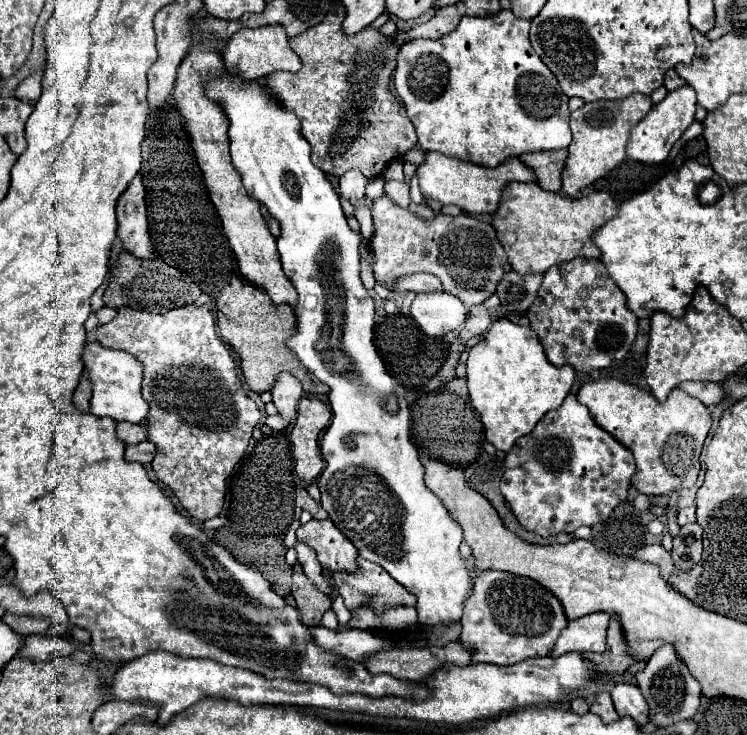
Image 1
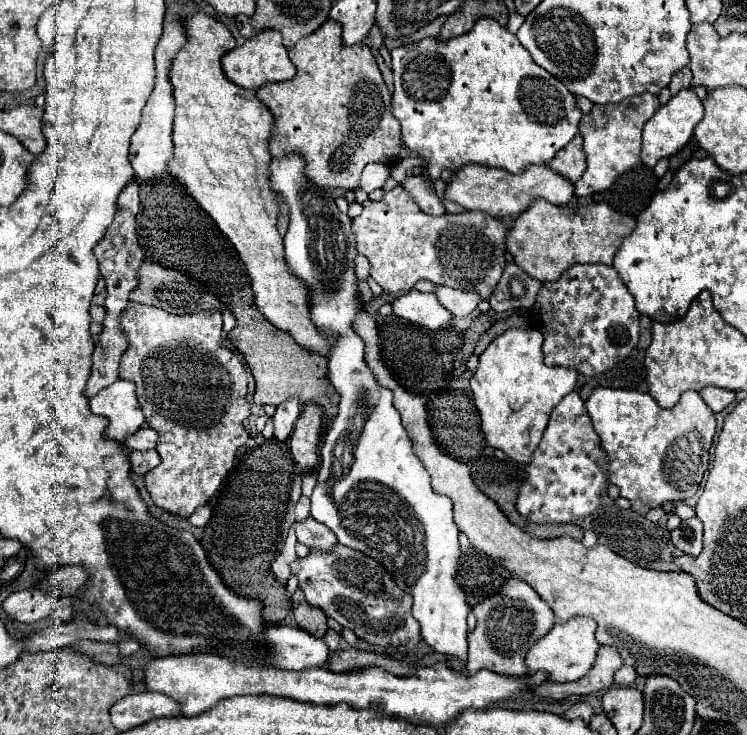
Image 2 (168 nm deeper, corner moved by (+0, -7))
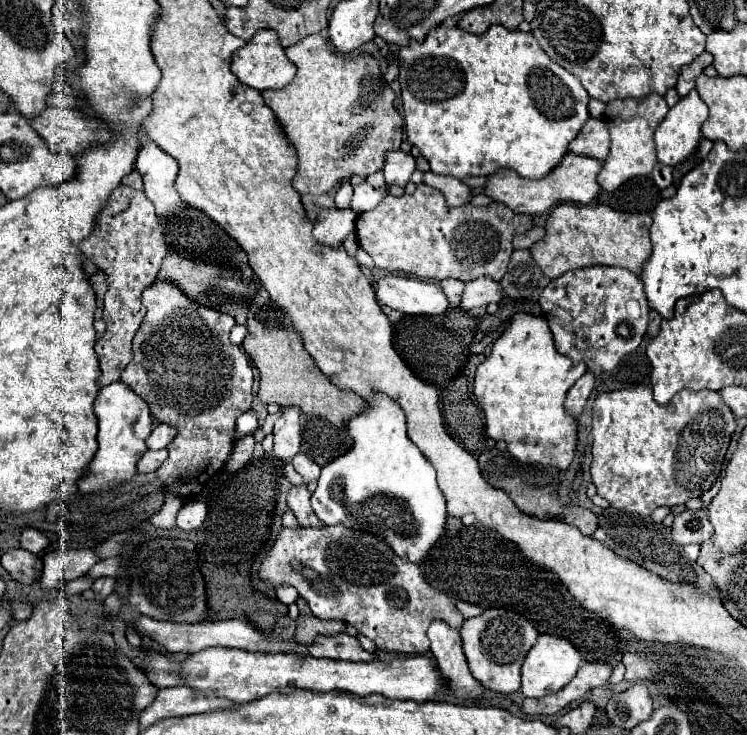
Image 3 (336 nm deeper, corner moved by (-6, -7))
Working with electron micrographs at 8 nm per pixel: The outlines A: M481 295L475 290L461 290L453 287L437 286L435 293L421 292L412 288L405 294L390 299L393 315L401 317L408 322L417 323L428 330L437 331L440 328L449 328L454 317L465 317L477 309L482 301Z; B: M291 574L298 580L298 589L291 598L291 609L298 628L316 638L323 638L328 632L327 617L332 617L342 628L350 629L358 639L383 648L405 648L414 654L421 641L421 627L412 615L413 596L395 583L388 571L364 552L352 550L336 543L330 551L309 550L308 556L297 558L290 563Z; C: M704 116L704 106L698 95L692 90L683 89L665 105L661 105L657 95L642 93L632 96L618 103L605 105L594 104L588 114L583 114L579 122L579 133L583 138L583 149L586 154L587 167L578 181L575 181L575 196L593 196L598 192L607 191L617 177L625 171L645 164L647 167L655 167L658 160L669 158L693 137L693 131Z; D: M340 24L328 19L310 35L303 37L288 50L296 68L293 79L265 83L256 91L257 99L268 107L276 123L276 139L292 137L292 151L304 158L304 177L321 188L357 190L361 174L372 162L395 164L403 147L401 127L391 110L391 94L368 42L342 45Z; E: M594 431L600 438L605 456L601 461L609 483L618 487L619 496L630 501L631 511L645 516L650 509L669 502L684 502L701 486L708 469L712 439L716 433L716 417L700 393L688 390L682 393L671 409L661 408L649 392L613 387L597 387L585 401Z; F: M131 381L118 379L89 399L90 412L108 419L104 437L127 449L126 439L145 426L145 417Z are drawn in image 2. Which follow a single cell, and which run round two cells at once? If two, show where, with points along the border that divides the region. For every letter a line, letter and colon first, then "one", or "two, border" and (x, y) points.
A: two, border (435, 293), (439, 302), (453, 317)
B: two, border (299, 588), (304, 597), (327, 616)
C: two, border (661, 106), (647, 119), (642, 127), (640, 160), (643, 163)
D: one
E: one
F: one

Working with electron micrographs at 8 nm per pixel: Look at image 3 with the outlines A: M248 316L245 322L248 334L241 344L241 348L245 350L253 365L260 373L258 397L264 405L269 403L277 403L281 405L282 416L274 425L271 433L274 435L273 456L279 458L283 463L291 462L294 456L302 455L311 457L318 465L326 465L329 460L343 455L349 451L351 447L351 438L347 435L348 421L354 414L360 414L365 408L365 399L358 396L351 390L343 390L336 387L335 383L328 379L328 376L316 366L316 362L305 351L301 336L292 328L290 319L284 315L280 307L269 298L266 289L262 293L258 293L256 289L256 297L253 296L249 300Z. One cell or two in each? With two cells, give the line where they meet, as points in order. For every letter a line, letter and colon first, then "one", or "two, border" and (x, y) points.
A: two, border (282, 408), (294, 404), (301, 411), (301, 452)

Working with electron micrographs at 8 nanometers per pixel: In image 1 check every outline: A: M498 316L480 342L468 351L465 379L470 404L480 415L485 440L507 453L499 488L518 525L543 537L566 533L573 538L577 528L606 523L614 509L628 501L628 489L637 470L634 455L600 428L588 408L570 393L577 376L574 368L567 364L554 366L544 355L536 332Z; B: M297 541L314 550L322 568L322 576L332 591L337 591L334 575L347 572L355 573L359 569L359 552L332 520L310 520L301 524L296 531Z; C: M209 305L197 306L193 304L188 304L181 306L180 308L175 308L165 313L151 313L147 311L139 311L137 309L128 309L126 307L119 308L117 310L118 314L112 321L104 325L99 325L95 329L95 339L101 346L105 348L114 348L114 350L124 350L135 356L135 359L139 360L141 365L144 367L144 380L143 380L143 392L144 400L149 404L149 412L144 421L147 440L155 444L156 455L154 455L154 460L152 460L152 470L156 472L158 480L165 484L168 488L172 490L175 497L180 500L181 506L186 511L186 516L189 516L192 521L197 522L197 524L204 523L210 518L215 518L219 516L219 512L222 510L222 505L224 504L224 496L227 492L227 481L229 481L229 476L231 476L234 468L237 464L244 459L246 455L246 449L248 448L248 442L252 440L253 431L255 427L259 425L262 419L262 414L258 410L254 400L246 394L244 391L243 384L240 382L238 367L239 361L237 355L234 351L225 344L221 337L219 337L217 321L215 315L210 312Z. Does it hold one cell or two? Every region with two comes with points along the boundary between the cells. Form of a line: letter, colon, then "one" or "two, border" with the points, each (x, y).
A: two, border (569, 392), (558, 406), (548, 411), (528, 433), (522, 435), (513, 444), (509, 453)
B: one
C: one

